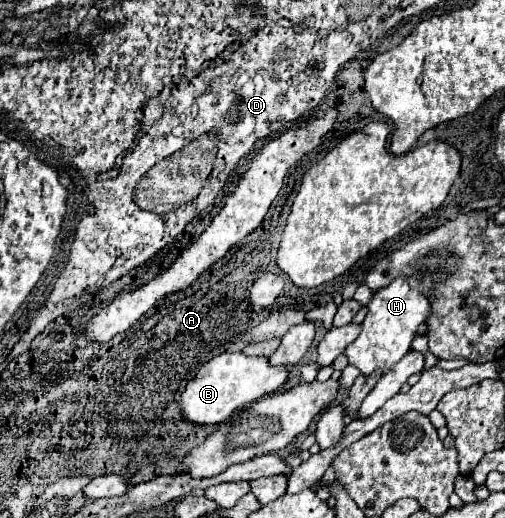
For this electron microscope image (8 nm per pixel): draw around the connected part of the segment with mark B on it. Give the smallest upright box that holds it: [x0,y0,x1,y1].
[179,352,287,424]

